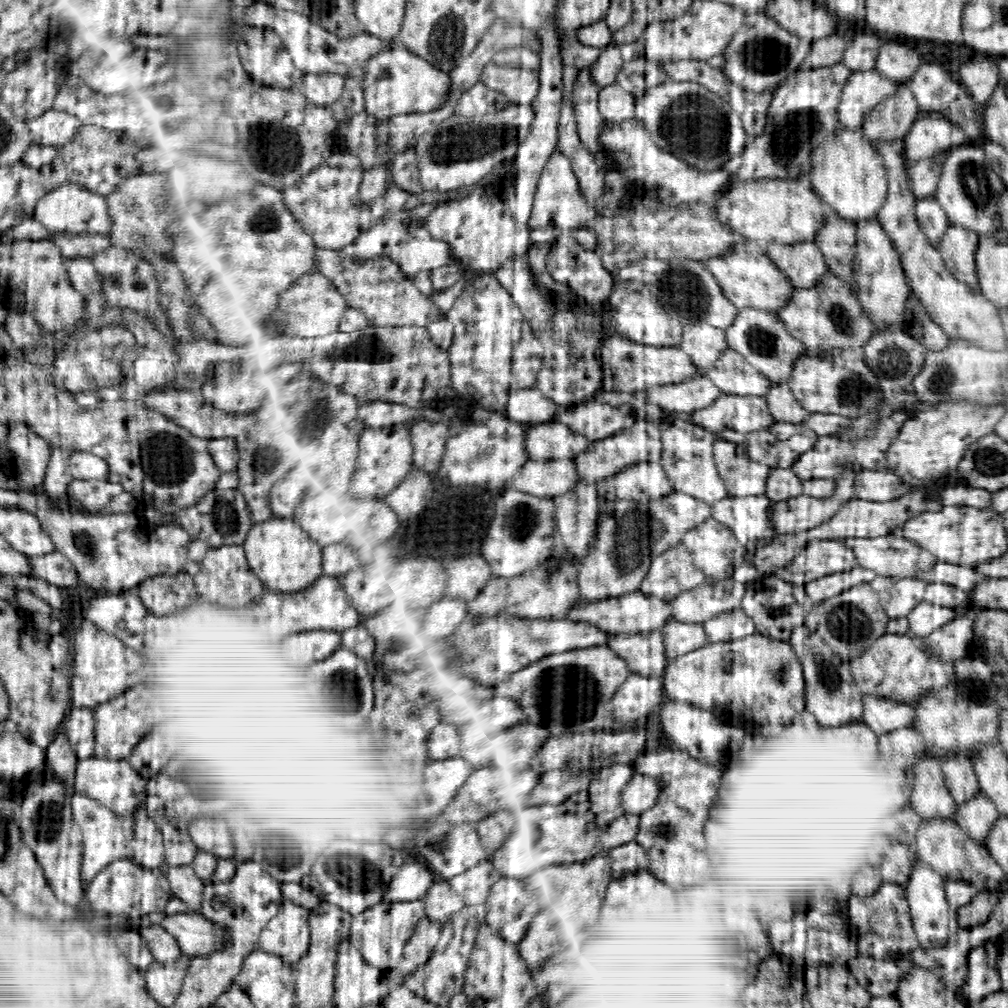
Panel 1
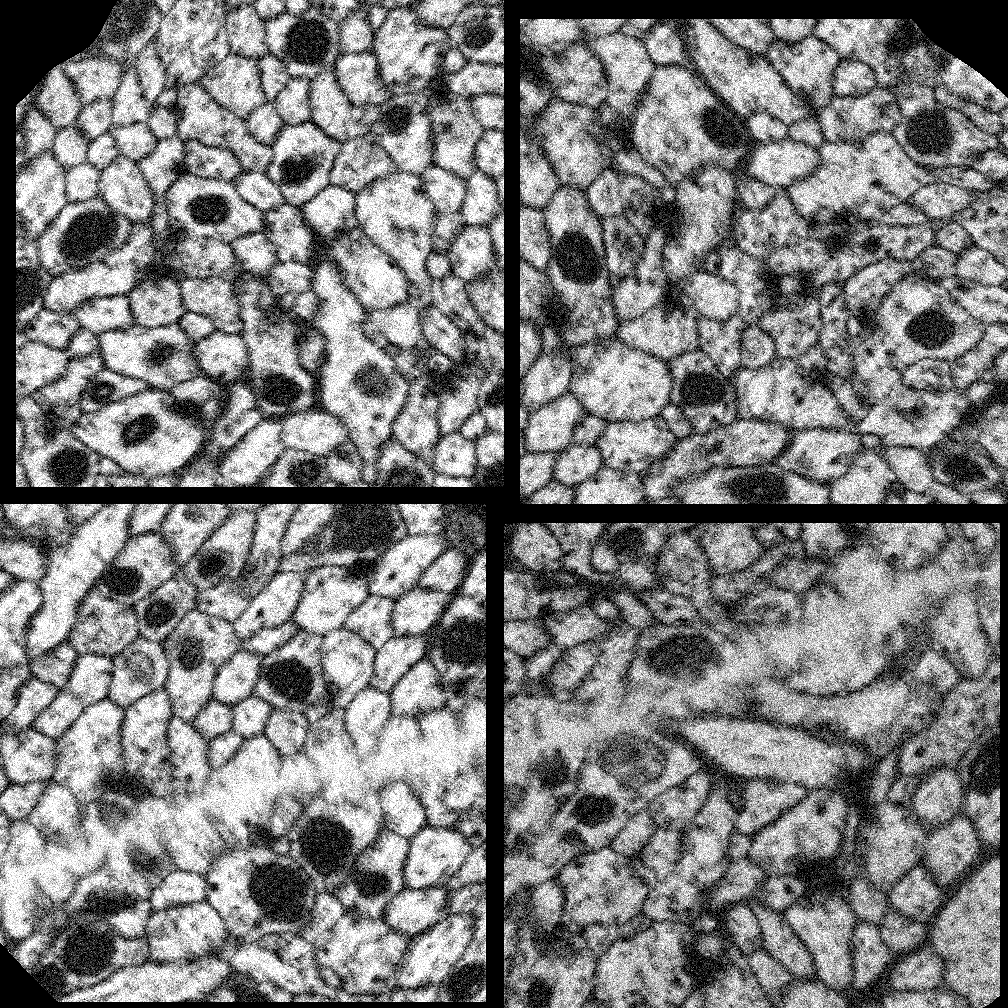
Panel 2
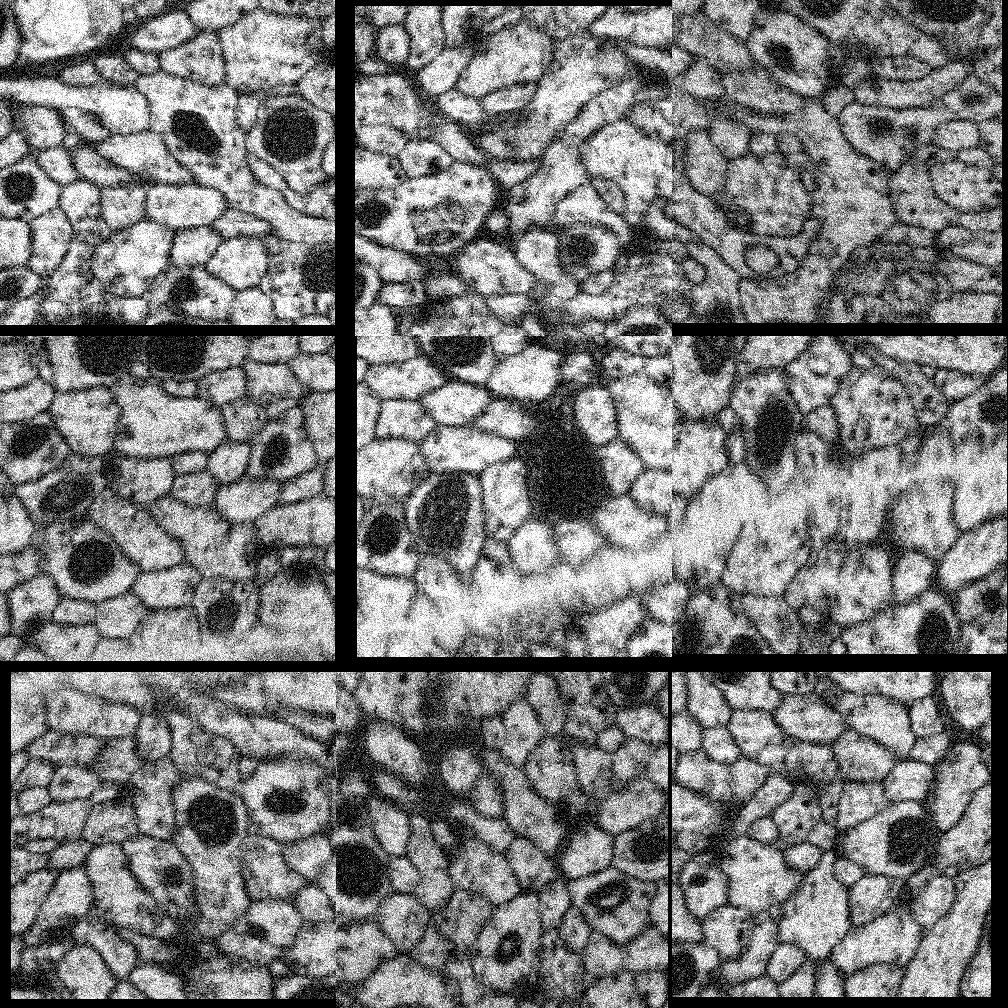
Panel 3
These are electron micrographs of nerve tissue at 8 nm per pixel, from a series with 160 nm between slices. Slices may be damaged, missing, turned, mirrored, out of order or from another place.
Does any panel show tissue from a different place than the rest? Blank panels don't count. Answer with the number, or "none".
none

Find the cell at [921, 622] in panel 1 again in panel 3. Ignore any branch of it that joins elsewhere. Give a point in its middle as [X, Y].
[74, 644]

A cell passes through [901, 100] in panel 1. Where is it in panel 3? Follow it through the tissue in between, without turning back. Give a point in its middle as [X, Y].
[84, 123]

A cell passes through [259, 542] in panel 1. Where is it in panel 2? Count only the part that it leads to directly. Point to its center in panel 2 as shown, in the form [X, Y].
[617, 384]

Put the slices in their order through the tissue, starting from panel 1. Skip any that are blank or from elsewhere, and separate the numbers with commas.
1, 3, 2

